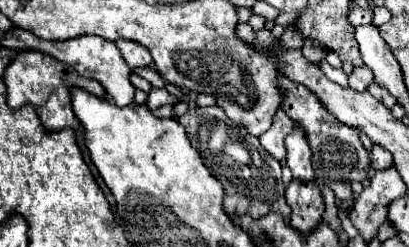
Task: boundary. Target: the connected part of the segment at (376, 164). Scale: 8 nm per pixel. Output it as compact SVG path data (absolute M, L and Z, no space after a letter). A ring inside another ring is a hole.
M373 145L371 149L371 165L375 171L385 171L393 167L393 157L387 153L387 149L381 149L379 145Z

